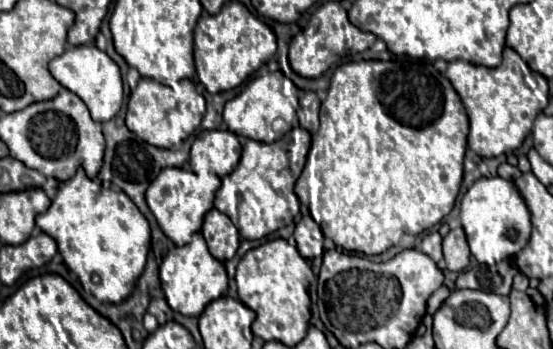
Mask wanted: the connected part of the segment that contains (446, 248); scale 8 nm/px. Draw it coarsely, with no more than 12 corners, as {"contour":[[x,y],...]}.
{"contour":[[461,227],[443,239],[447,269],[463,271],[471,251]]}

